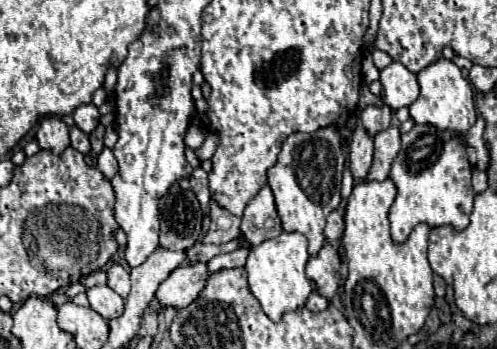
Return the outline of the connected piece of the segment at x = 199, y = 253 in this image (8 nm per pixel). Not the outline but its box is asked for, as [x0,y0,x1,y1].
[183,239,239,265]

